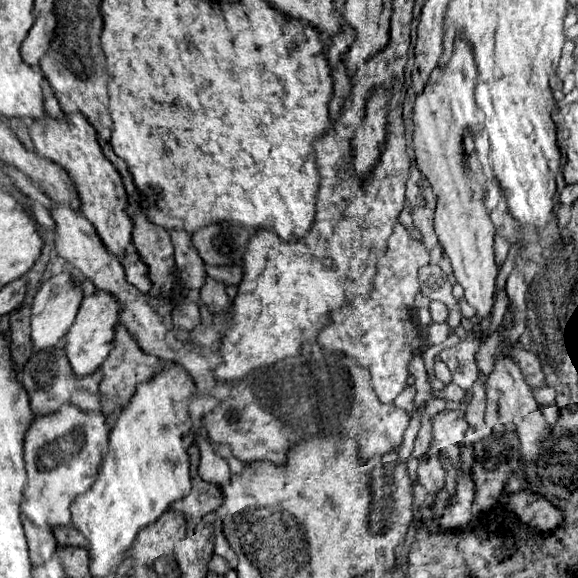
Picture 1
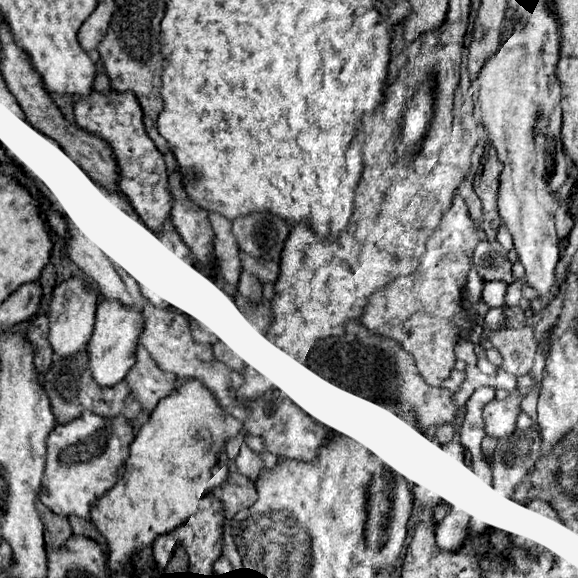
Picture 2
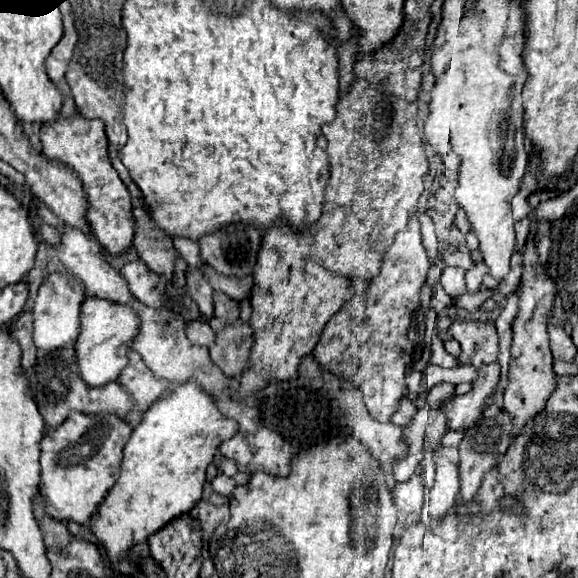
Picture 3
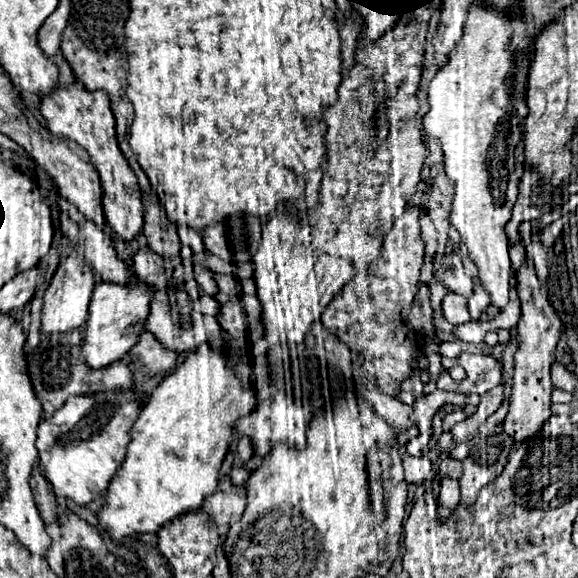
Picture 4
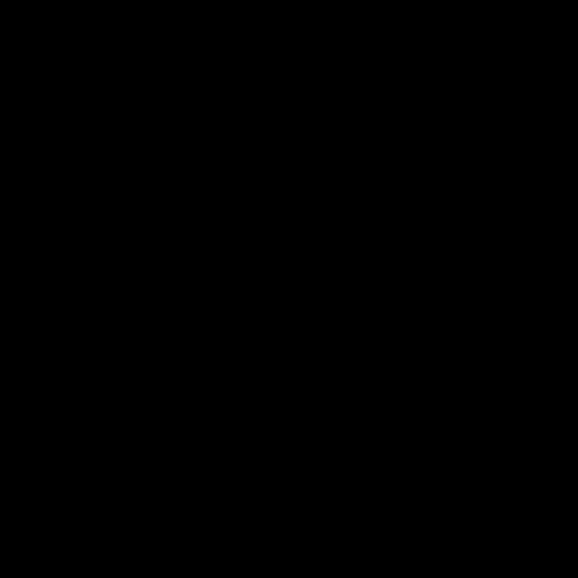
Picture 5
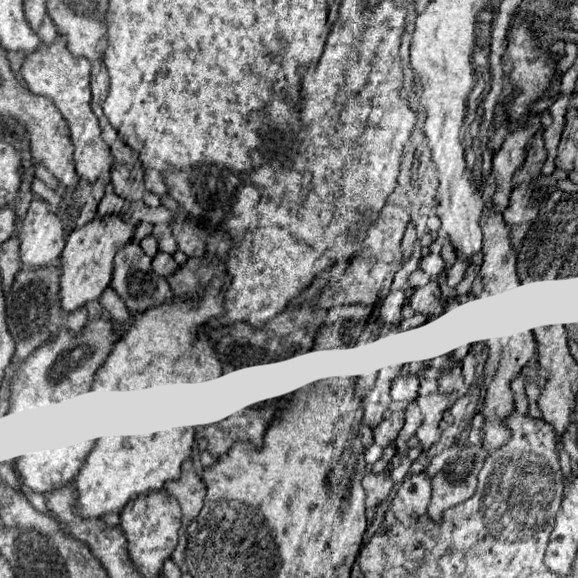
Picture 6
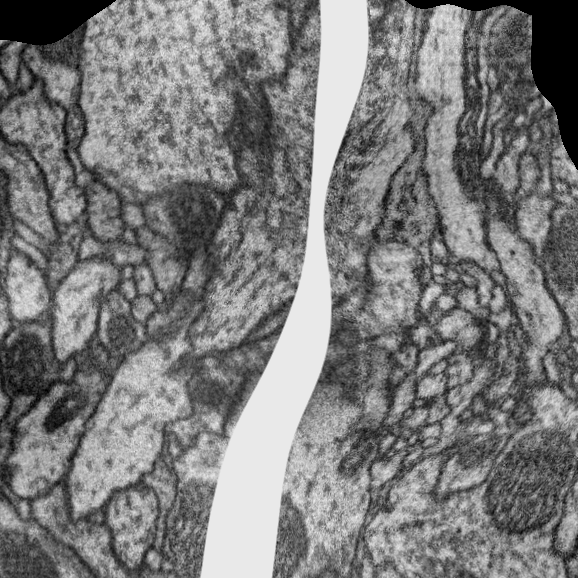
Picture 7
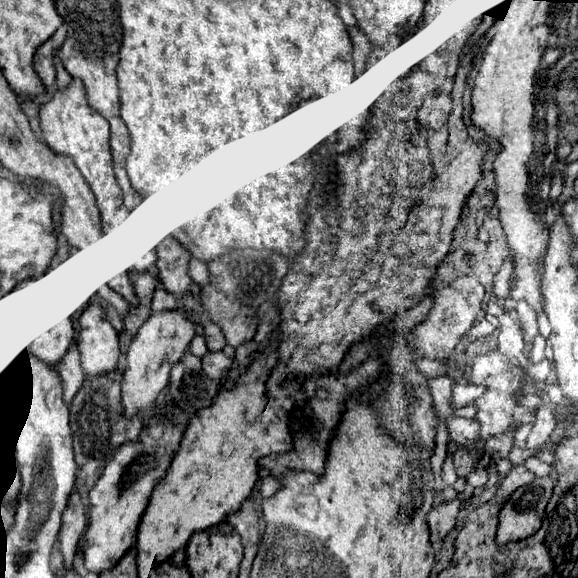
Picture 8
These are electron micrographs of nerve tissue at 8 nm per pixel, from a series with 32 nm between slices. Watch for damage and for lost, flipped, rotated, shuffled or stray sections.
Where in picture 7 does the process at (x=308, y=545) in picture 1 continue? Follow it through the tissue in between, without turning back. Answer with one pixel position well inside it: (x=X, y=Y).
(x=304, y=504)

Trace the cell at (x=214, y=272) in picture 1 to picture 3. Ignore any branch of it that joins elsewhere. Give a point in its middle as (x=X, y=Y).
(x=239, y=289)

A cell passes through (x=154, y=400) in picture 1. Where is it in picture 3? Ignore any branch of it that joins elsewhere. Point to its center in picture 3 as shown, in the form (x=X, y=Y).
(x=163, y=474)

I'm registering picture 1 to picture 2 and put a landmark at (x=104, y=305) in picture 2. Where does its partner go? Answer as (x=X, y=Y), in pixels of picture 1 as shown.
(x=90, y=293)

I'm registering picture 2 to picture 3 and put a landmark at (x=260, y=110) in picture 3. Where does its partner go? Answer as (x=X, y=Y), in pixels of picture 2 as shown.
(x=305, y=81)

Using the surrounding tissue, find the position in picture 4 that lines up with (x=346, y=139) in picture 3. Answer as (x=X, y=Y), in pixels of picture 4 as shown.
(x=346, y=127)

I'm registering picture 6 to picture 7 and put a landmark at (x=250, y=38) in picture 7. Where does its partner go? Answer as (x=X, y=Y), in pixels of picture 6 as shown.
(x=289, y=20)

